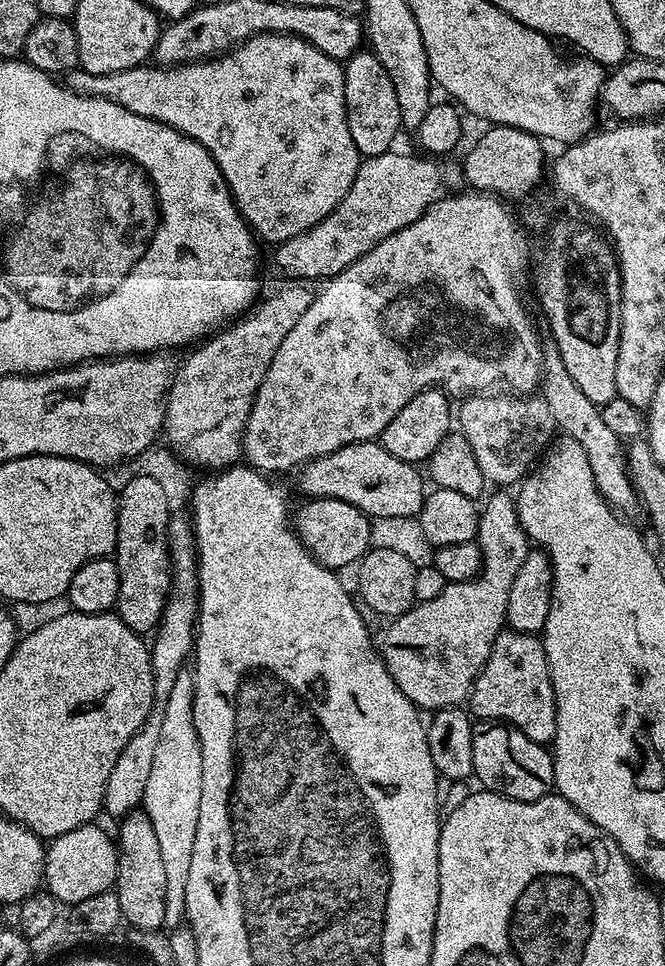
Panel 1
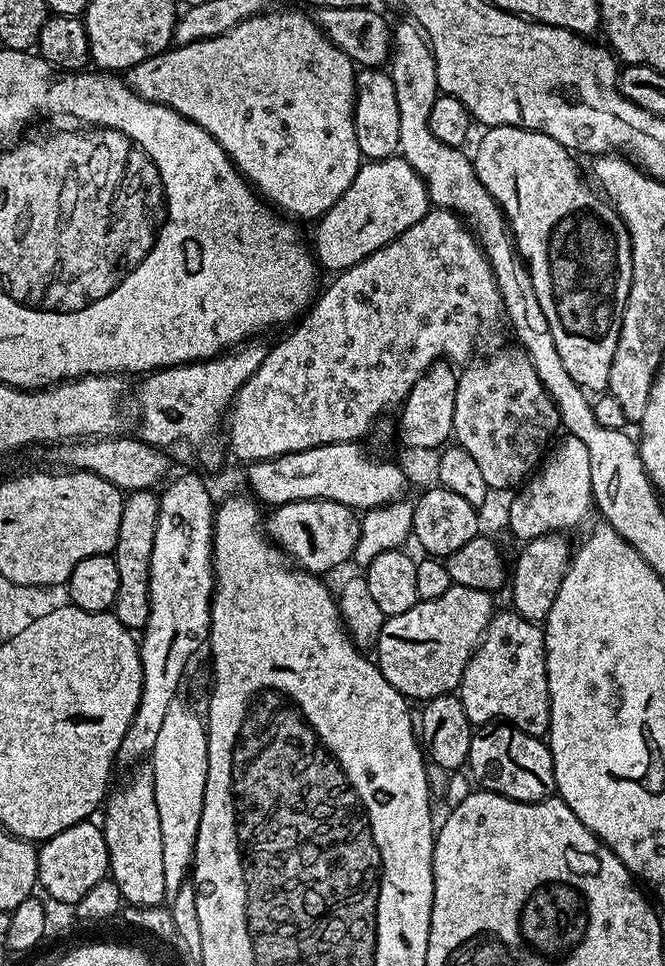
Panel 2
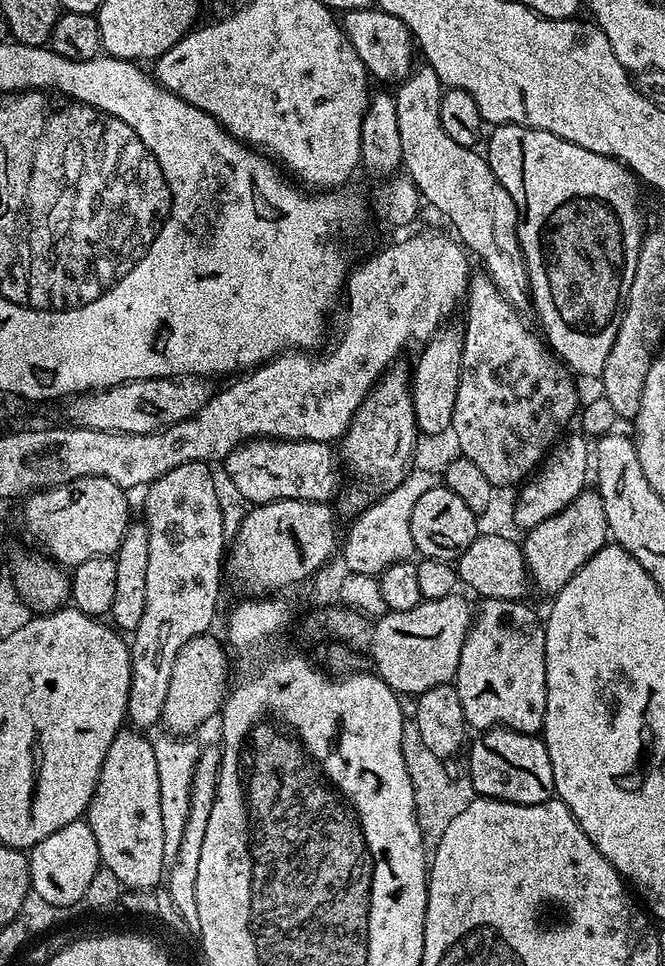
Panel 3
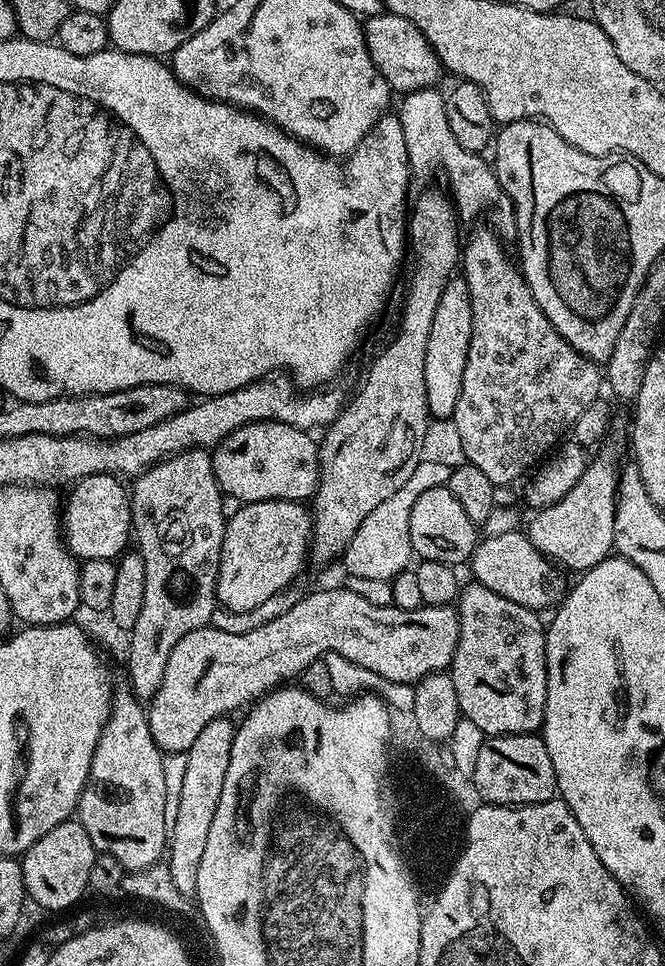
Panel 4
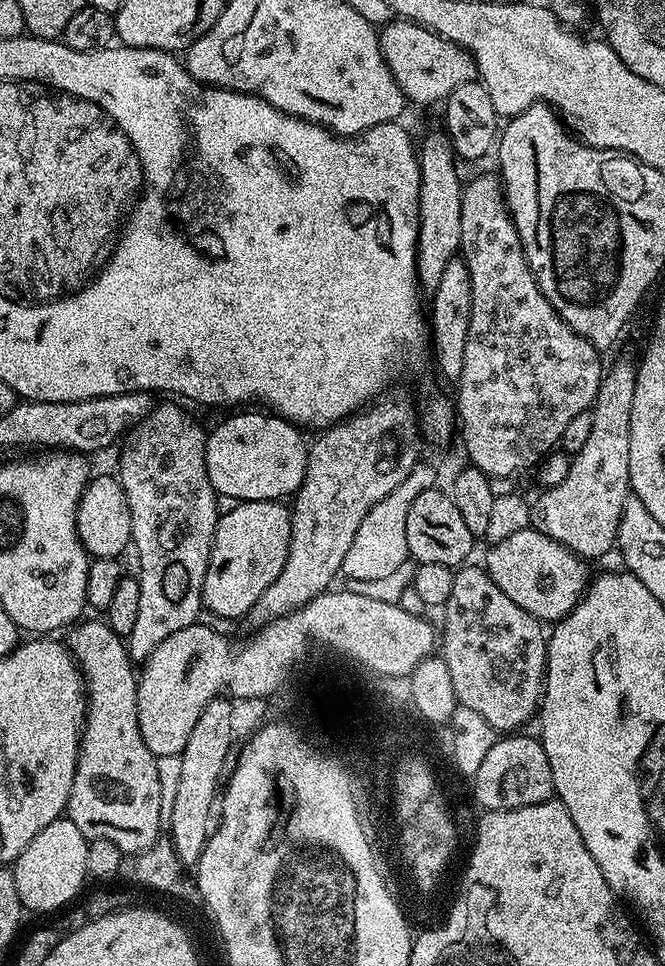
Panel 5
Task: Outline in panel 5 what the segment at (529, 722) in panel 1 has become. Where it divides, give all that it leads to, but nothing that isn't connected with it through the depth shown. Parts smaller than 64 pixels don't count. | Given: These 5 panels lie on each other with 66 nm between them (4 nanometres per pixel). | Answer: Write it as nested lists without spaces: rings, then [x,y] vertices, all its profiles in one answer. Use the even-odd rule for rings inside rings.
[[[464,566],[456,572],[454,578],[454,590],[450,594],[447,604],[442,609],[444,615],[444,632],[442,628],[442,655],[446,662],[446,667],[450,669],[450,682],[454,682],[454,694],[456,695],[457,705],[461,708],[469,708],[474,710],[474,714],[480,714],[482,718],[486,718],[486,722],[491,728],[495,728],[497,733],[512,734],[520,728],[528,719],[537,715],[544,690],[544,677],[546,675],[546,665],[548,662],[548,645],[546,643],[546,632],[543,632],[541,621],[534,619],[526,610],[522,610],[514,602],[510,602],[510,598],[506,598],[506,594],[502,594],[502,590],[488,576],[487,571],[483,567],[468,568]]]

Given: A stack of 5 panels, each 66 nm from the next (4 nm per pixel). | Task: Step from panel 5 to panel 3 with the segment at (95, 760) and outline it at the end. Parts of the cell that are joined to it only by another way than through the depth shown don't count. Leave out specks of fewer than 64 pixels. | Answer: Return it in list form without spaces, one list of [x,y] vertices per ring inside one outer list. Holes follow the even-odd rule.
[[[121,730],[114,742],[110,742],[110,750],[106,750],[106,758],[102,762],[102,770],[98,774],[98,786],[88,804],[86,819],[90,830],[94,830],[94,842],[98,842],[98,854],[103,867],[114,870],[118,882],[125,889],[152,890],[156,884],[165,879],[166,861],[164,859],[164,843],[162,842],[162,806],[158,794],[158,762],[154,762],[154,743],[147,740],[140,730]]]

